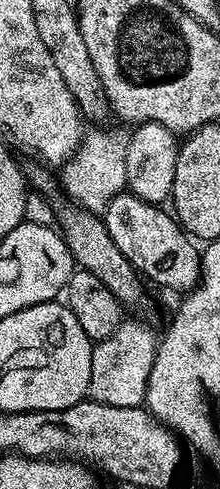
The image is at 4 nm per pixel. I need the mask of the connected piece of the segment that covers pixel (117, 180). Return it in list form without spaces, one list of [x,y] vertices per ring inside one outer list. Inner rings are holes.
[[[86,131],[81,138],[77,152],[60,169],[59,188],[78,208],[88,212],[104,213],[104,210],[118,194],[127,188],[127,162],[125,144],[117,136],[107,132]]]

